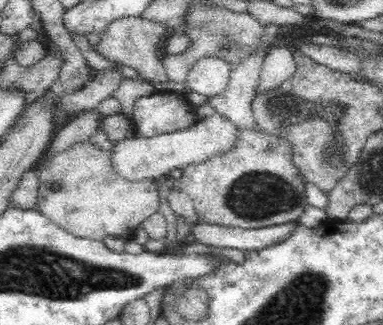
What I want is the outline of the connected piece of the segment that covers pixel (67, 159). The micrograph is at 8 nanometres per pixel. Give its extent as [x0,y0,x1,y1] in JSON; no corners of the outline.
[35,137,163,242]

